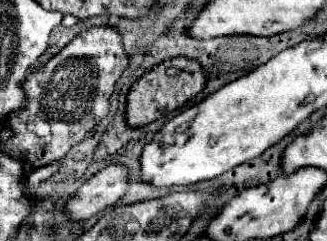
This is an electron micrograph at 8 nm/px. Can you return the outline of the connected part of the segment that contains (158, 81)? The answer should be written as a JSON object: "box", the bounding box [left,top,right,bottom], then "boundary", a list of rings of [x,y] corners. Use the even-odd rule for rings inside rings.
{"box":[126,58,208,126],"boundary":[[[170,58],[162,64],[154,66],[150,72],[146,72],[128,92],[128,112],[126,122],[130,126],[144,126],[148,122],[154,122],[178,108],[182,108],[188,100],[192,100],[208,82],[208,72],[200,66],[198,60],[192,58]]]}

